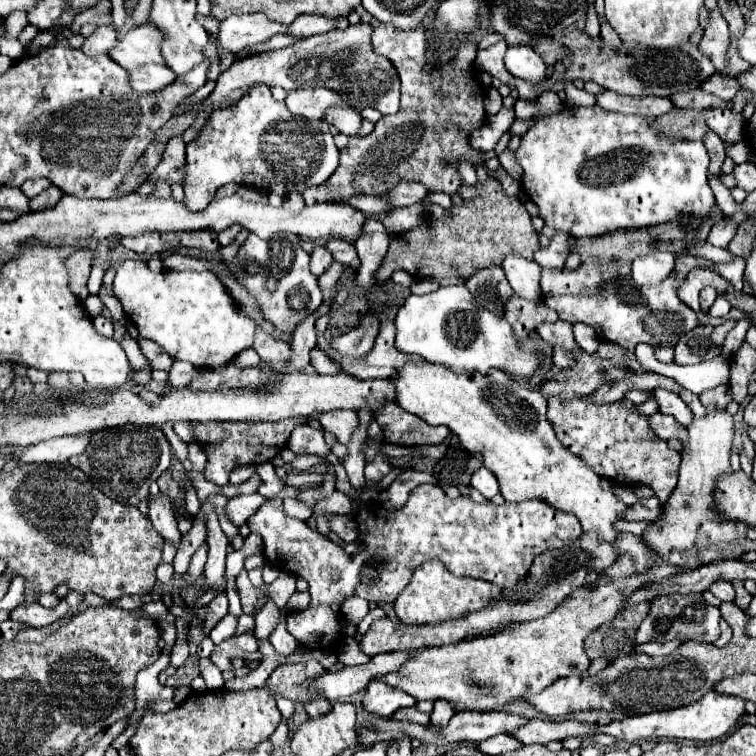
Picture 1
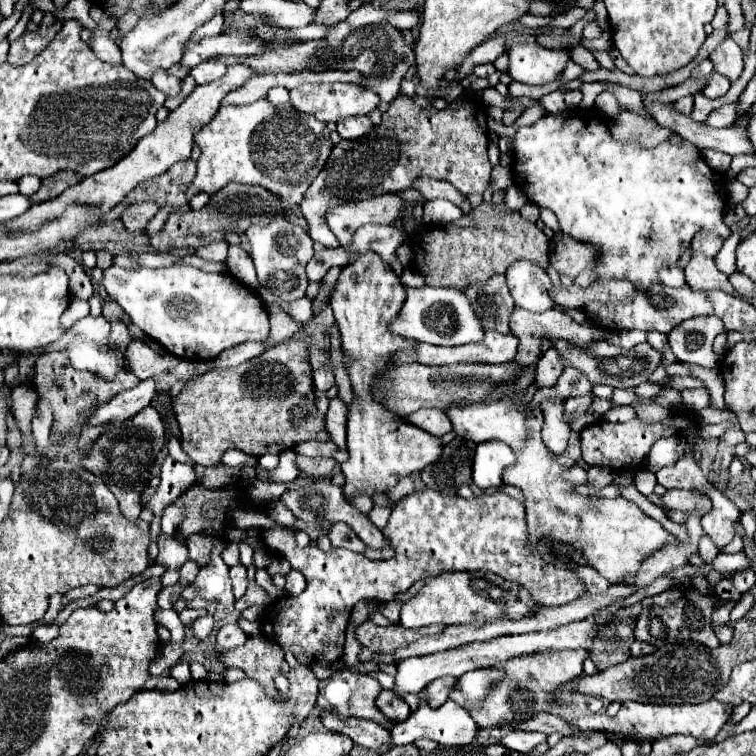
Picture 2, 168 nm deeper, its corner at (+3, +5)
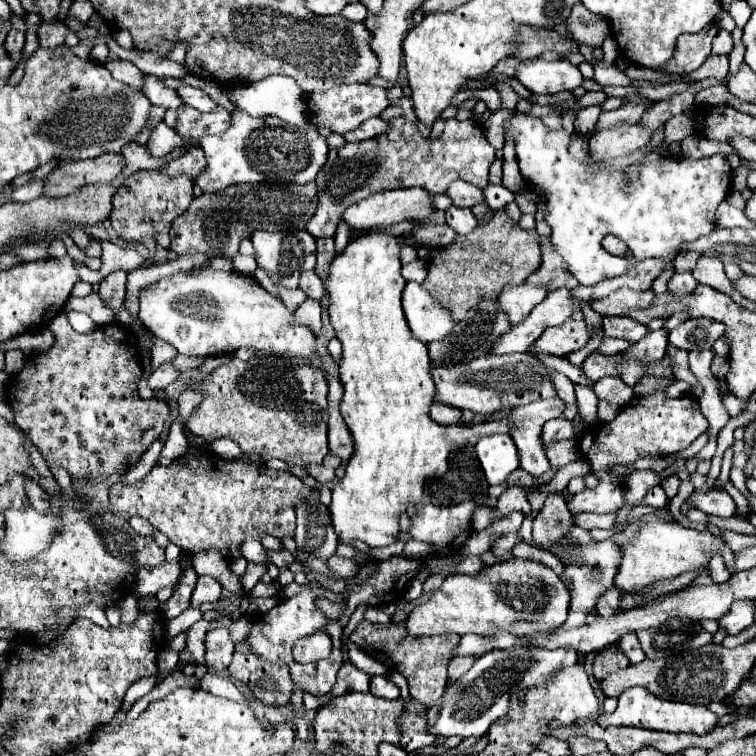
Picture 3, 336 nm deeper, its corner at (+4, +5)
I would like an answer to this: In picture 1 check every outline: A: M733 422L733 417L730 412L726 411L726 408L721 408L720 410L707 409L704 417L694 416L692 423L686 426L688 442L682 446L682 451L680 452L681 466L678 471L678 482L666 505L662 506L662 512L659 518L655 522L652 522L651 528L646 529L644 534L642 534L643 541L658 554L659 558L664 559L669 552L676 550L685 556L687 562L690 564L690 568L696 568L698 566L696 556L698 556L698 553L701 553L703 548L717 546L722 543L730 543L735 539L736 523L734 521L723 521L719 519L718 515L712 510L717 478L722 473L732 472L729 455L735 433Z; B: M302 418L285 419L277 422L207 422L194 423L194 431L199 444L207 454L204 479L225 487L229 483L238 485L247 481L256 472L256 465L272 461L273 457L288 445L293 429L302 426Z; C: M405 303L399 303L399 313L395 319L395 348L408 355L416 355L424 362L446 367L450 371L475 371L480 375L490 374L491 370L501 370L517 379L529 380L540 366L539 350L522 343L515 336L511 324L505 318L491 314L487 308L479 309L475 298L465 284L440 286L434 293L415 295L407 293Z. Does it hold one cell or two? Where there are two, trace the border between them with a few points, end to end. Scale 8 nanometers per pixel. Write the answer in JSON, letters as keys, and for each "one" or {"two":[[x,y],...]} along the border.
{"A":"one","B":{"two":[[255,465],[253,463],[239,464],[229,474],[228,480],[230,482]]},"C":"one"}

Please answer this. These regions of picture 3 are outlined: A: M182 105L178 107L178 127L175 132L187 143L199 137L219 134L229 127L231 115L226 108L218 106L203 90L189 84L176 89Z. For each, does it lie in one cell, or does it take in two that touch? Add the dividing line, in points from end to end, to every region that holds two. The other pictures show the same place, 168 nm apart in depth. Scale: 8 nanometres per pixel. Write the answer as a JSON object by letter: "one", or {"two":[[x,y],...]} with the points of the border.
{"A":{"two":[[182,105],[191,105],[200,111],[207,111],[218,106]]}}

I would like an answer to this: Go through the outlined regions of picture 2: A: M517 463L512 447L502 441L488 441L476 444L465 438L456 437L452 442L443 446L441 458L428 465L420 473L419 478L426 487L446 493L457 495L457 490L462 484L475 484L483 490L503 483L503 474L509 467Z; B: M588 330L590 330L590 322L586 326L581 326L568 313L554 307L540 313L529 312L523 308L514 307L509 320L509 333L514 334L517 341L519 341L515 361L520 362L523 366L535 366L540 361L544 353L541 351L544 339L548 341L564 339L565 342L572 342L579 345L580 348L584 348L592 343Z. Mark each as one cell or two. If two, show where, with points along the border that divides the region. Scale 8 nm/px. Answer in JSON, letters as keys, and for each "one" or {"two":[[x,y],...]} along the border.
{"A":{"two":[[477,445],[474,449],[472,460],[471,477],[473,481]]},"B":"one"}

